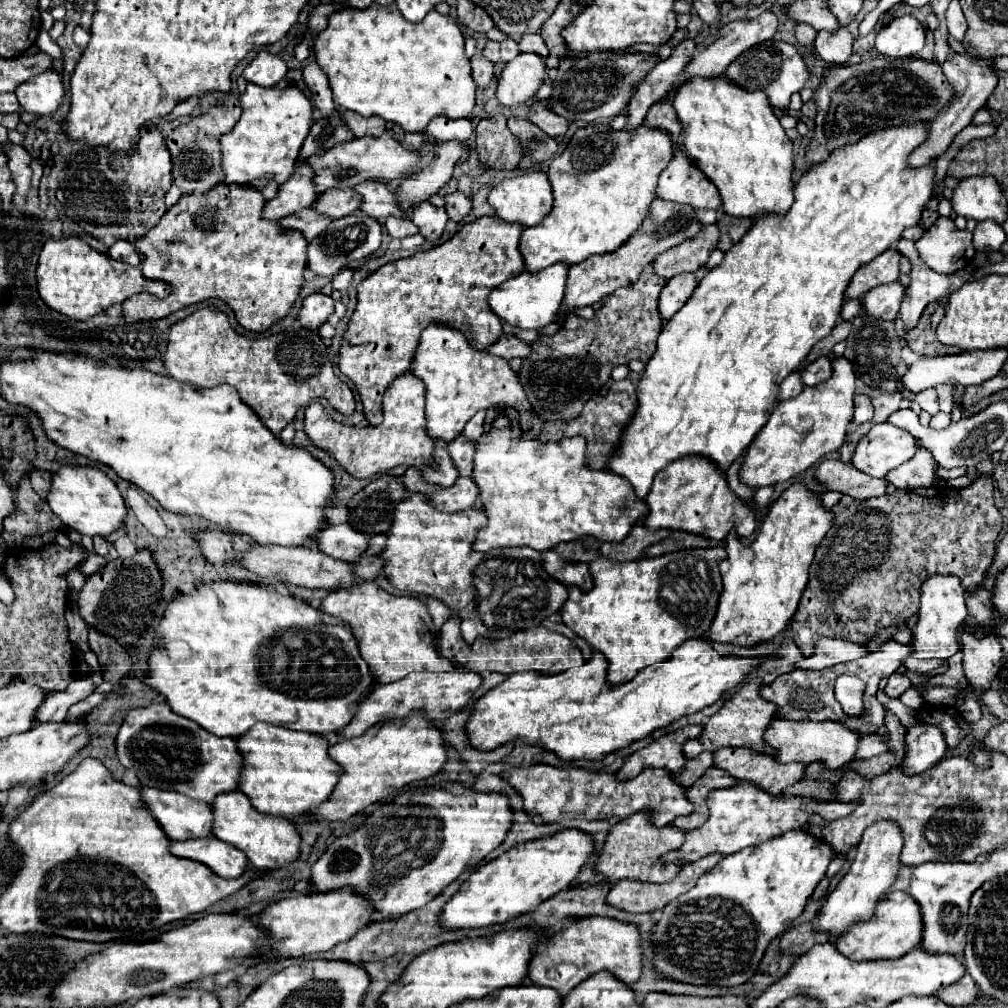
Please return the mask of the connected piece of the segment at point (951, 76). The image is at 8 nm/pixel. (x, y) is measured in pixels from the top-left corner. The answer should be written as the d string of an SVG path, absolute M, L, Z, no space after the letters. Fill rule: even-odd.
M949 55L947 61L943 63L943 73L947 77L947 81L951 83L951 87L955 87L955 99L951 99L951 103L947 103L947 107L943 107L943 111L939 111L939 115L931 121L931 133L927 137L927 143L923 143L921 147L917 147L911 157L909 157L909 165L911 167L921 167L927 165L931 159L935 159L937 155L945 153L945 149L949 147L949 143L953 141L953 137L965 129L971 121L973 115L985 107L989 95L993 93L995 85L997 85L997 73L993 73L993 61L989 59L969 59L963 55Z

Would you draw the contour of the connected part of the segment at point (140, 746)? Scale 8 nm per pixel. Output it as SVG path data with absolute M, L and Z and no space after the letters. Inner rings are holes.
M167 703L127 713L117 735L117 757L123 767L137 773L143 787L177 791L203 803L211 803L217 795L239 787L241 755L237 741L211 735L195 721L173 713Z

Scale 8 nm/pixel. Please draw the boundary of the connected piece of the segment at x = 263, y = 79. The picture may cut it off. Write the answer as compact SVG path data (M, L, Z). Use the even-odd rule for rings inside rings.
M259 51L257 57L243 71L243 77L249 83L257 83L261 87L275 87L285 75L287 75L285 61L269 51Z

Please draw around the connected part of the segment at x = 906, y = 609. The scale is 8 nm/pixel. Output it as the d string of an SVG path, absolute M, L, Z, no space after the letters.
M981 475L965 489L899 489L893 495L865 499L859 503L855 503L855 499L847 499L845 495L831 509L835 513L833 527L817 547L809 569L807 589L791 621L793 641L803 651L803 655L811 655L811 651L815 651L811 641L813 633L865 645L875 633L879 633L879 629L905 623L919 611L919 587L927 575L959 575L963 587L967 591L975 591L993 561L995 539L1003 525L993 501L993 491L993 479L989 475Z

